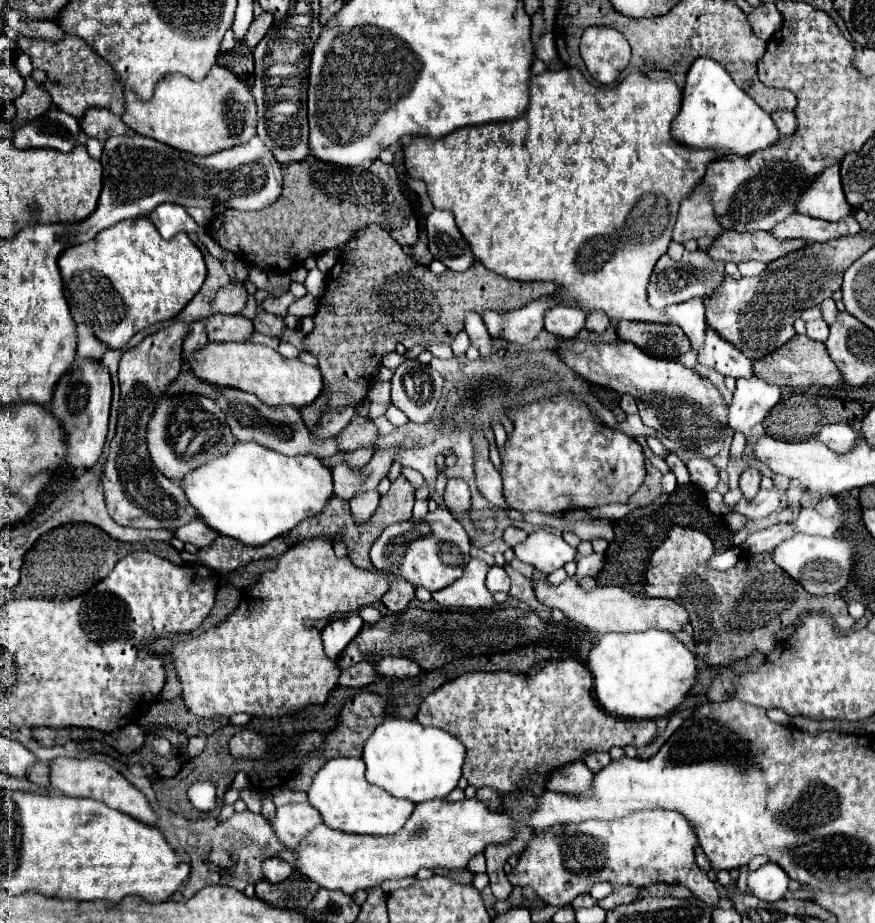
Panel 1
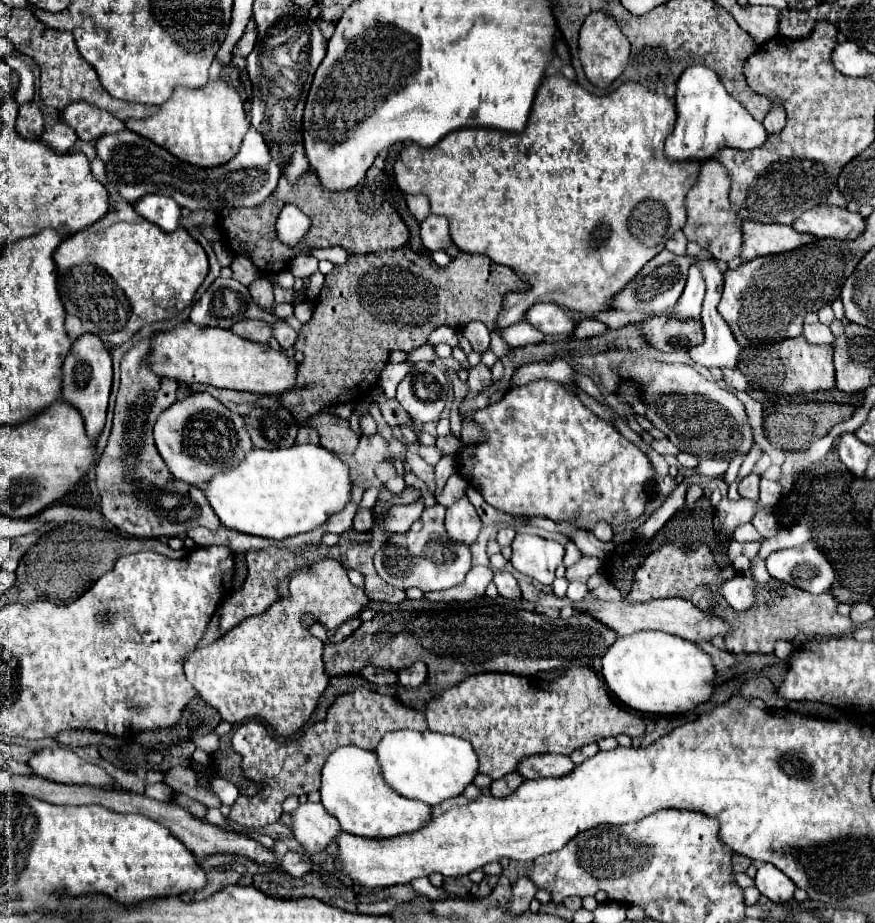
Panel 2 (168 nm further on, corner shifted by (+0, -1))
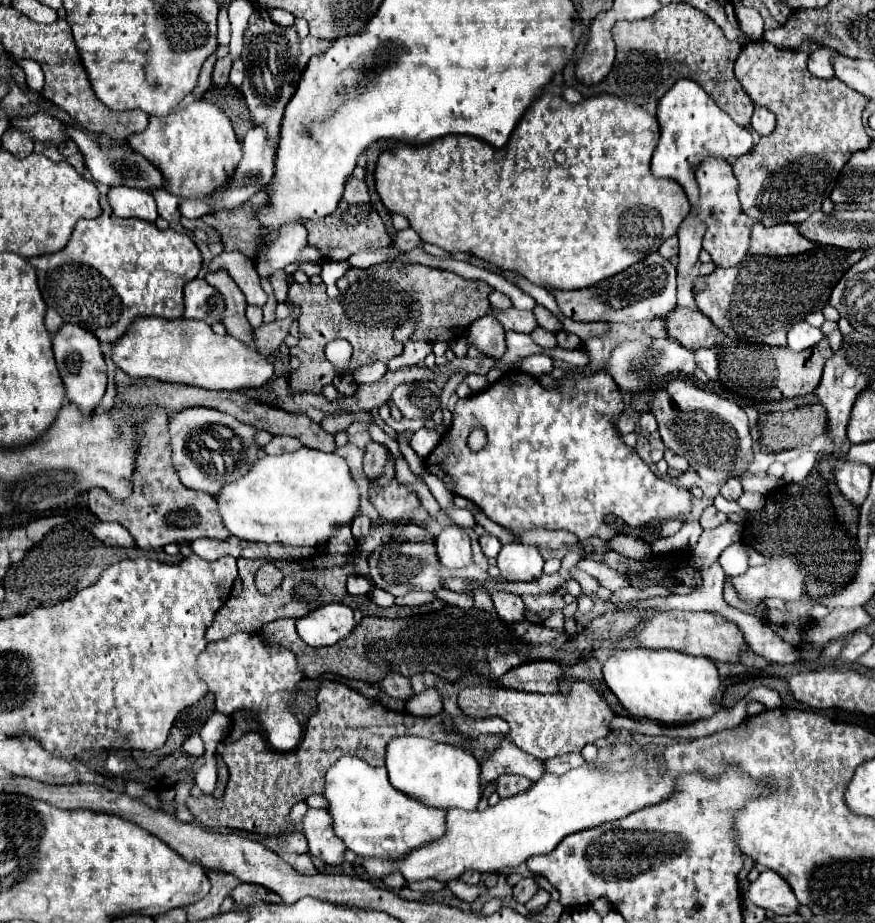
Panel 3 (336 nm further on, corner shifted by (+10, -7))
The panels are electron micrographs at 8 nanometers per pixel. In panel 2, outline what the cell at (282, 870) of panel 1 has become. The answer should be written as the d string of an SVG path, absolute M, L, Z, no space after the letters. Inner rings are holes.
M286 853L280 861L280 869L292 877L304 877L310 871L310 859L300 853Z

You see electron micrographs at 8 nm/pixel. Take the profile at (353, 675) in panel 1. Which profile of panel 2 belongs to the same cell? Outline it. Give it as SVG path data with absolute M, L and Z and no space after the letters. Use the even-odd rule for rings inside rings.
M368 665L360 671L360 677L364 677L366 681L374 683L374 685L388 685L388 683L396 683L396 673L394 671L384 671L380 667Z

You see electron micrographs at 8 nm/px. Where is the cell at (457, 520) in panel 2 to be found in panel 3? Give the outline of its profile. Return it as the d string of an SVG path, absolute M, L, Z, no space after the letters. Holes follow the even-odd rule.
M446 527L436 539L436 553L440 565L446 569L462 569L472 563L470 537L462 527Z

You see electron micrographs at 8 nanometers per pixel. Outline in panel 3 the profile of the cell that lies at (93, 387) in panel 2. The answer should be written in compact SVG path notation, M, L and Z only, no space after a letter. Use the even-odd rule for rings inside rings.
M64 323L52 335L52 345L54 345L54 355L56 355L62 381L66 385L68 401L76 403L84 415L90 415L106 391L106 363L104 363L104 355L100 351L98 339L94 339L90 331L78 325Z

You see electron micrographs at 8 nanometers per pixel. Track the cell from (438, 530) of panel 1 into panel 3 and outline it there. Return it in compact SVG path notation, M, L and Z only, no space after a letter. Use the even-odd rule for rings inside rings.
M432 539L426 543L386 543L370 553L368 567L372 583L394 597L406 595L408 591L438 591L442 587L438 575L440 561Z

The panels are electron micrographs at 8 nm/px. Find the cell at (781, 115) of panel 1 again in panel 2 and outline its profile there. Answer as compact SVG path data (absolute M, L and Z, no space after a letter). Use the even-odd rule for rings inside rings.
M774 107L764 119L764 127L768 133L780 133L784 125L786 125L786 111L782 107Z

